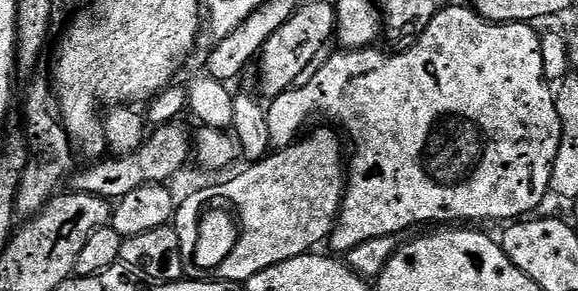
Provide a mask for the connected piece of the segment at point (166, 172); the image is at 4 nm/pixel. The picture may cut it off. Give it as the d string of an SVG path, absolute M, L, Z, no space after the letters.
M172 121L156 126L133 153L91 161L95 163L89 164L84 171L76 170L70 176L69 183L80 195L96 195L108 201L123 199L133 193L133 189L141 189L150 183L166 184L171 181L167 179L173 178L186 165L187 158L190 160L193 155L192 136L189 131L187 135L186 129L178 127L177 123Z

